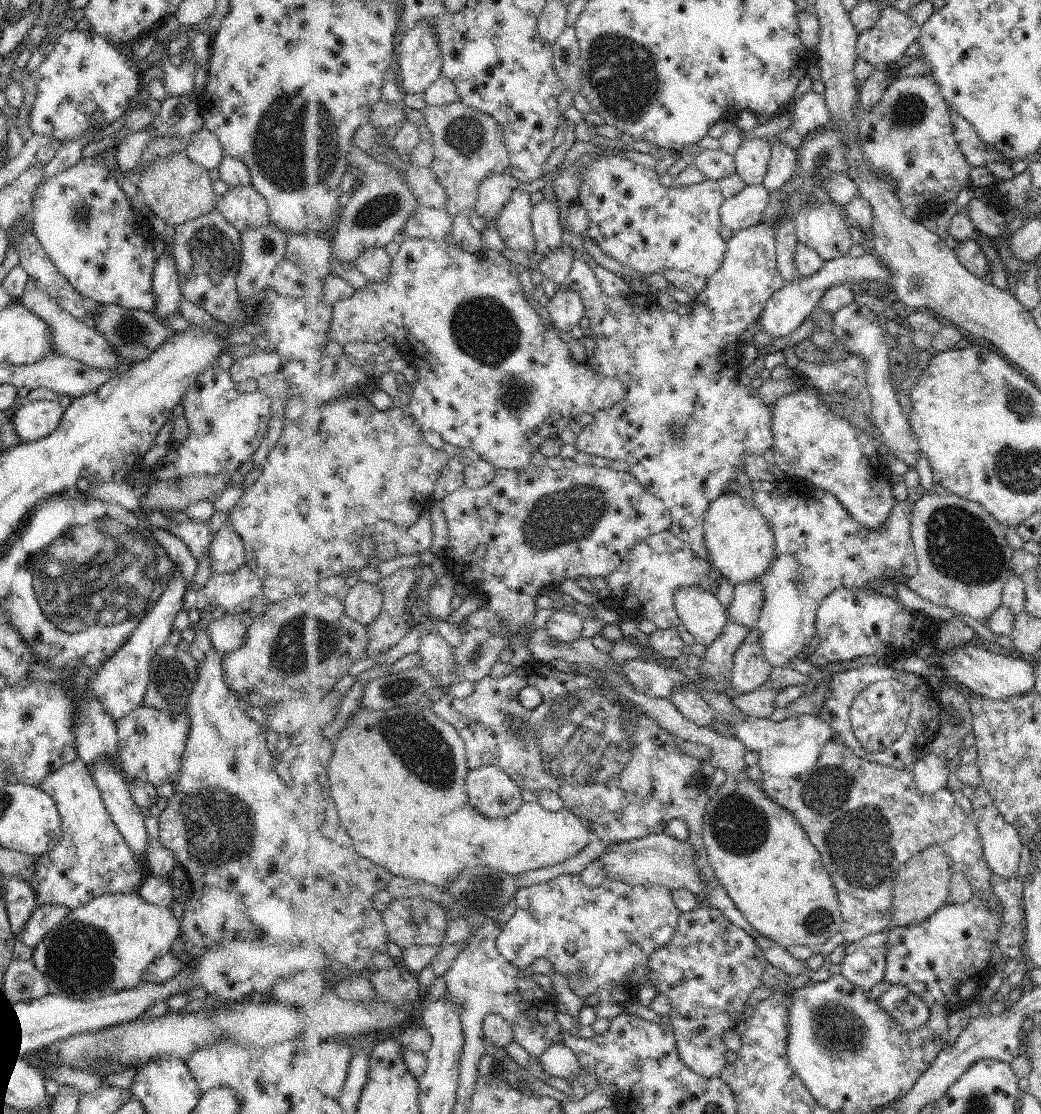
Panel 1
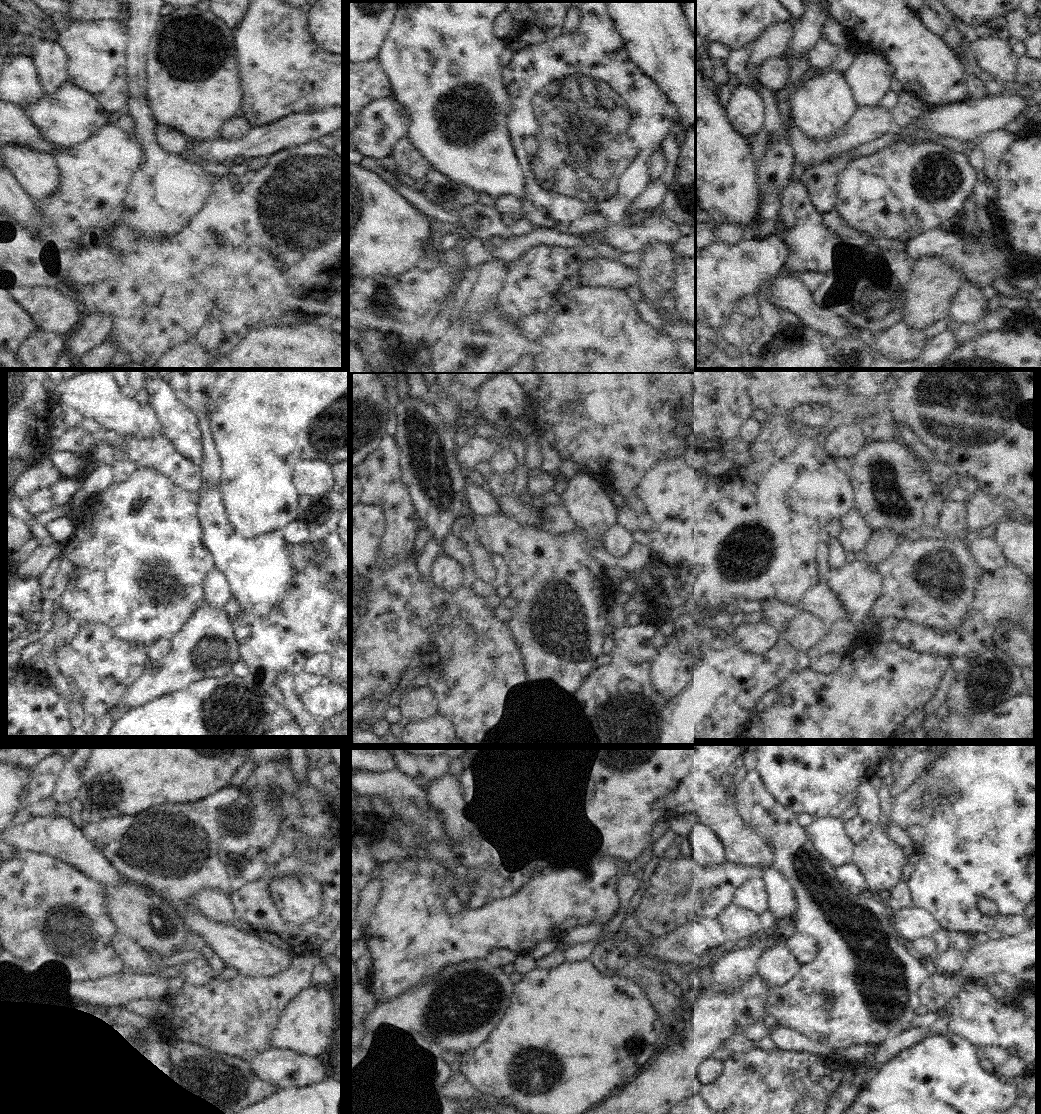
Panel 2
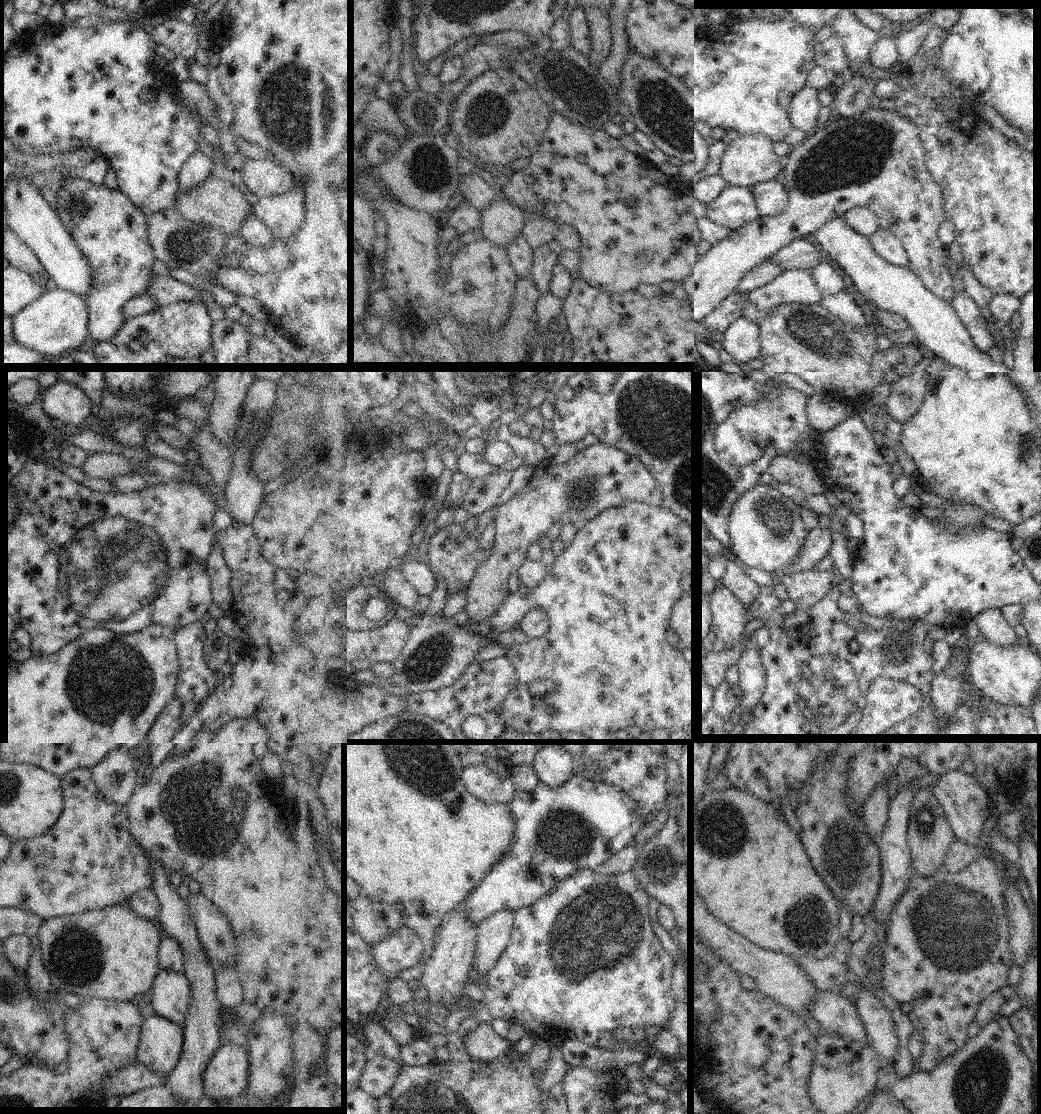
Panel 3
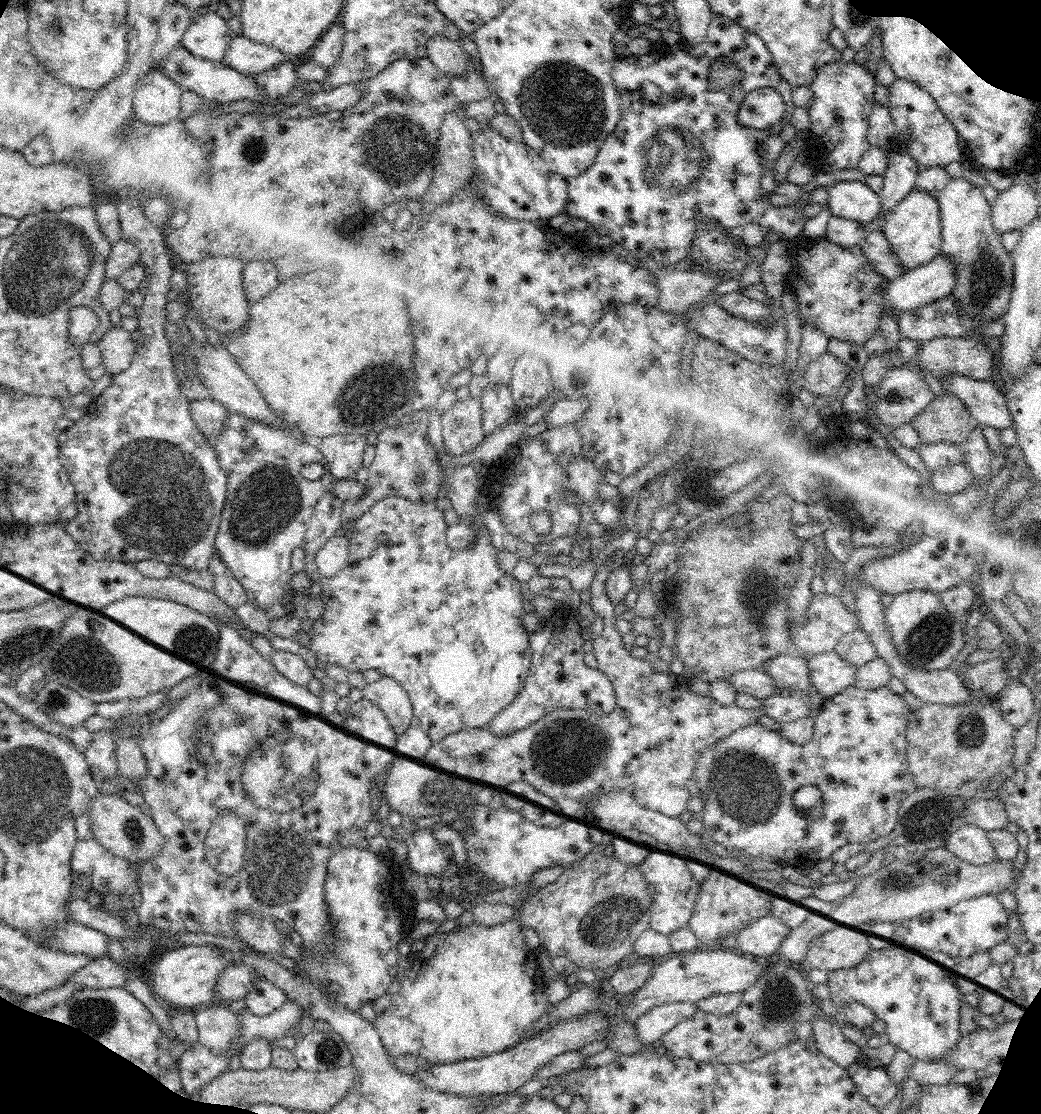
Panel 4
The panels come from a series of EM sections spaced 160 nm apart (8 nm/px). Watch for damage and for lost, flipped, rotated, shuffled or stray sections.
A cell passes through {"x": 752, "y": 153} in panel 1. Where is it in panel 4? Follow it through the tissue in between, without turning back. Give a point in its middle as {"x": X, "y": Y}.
{"x": 842, "y": 949}

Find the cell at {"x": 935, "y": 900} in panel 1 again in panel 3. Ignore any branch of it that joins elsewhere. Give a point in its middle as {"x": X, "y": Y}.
{"x": 930, "y": 832}

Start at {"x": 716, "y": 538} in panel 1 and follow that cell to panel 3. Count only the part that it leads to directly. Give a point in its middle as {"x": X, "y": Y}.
{"x": 767, "y": 530}

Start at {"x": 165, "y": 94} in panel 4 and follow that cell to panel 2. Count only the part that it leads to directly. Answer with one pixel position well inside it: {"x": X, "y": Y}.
{"x": 36, "y": 170}

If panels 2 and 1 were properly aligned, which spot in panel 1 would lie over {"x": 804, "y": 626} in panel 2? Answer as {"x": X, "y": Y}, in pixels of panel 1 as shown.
{"x": 543, "y": 257}

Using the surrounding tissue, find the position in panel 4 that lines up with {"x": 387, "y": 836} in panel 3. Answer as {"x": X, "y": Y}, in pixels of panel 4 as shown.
{"x": 323, "y": 334}

